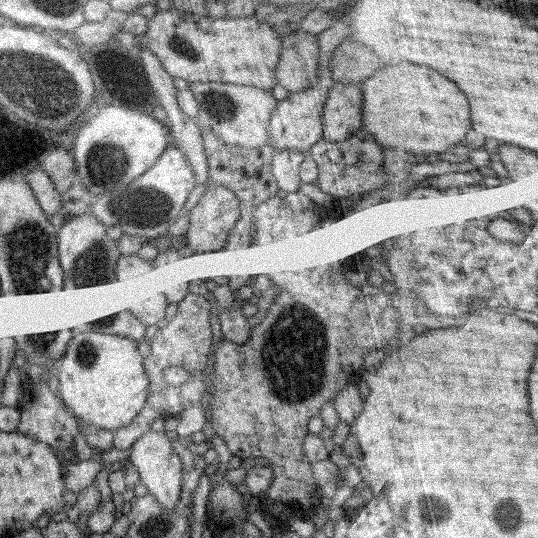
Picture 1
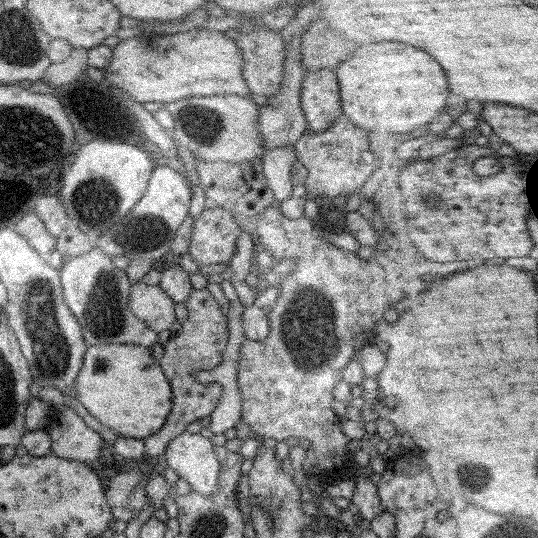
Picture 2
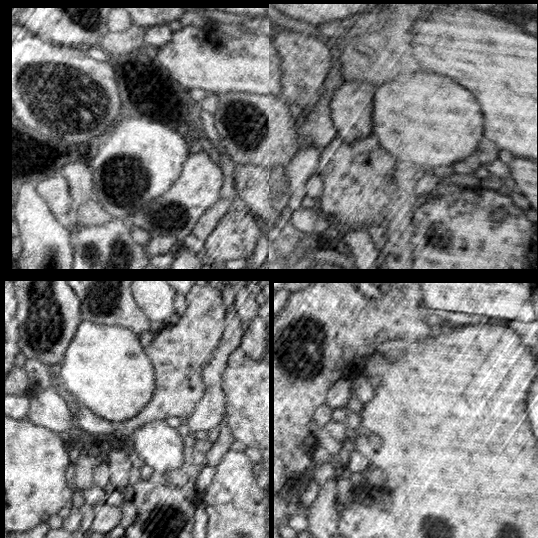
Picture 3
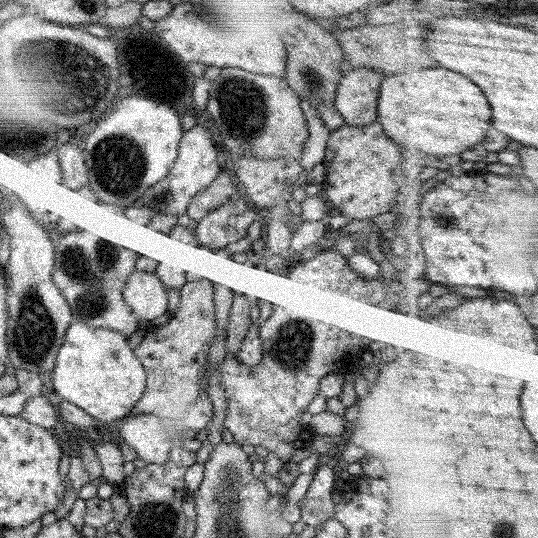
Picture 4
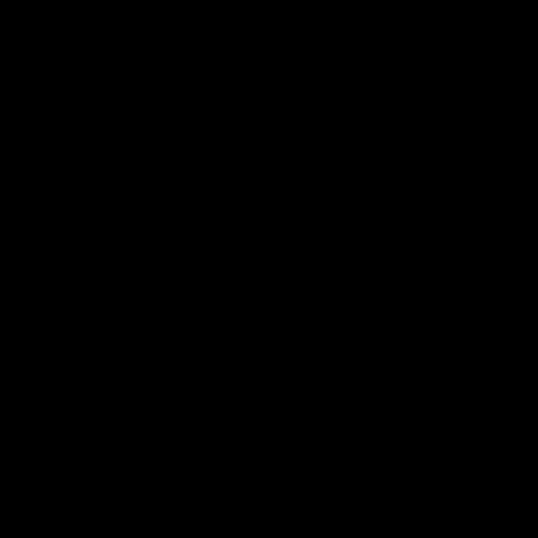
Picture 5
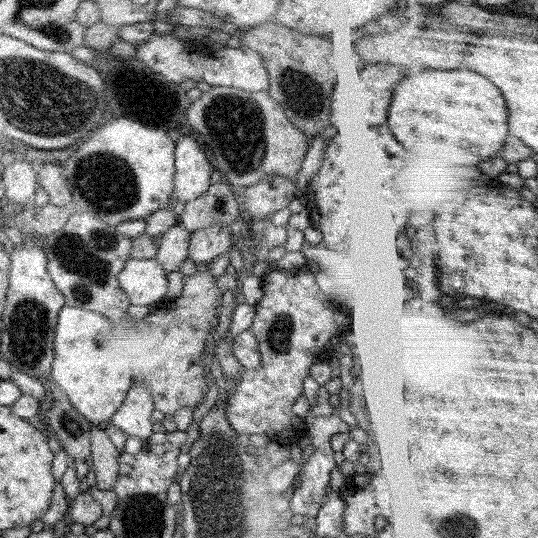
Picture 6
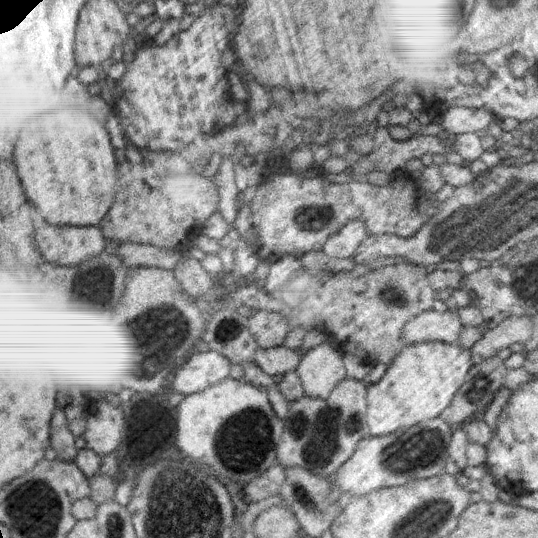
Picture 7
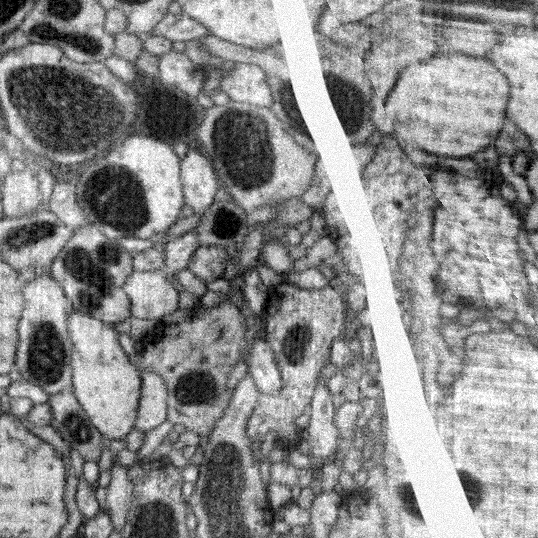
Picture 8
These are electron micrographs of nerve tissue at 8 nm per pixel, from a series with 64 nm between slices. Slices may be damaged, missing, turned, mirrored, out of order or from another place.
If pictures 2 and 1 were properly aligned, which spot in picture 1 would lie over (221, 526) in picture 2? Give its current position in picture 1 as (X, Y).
(169, 526)

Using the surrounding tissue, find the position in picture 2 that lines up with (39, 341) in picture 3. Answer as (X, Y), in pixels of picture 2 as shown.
(51, 374)

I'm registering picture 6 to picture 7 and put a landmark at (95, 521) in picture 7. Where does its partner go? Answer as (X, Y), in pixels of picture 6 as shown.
(72, 18)

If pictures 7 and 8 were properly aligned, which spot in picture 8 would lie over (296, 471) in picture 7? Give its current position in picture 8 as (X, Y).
(65, 234)

